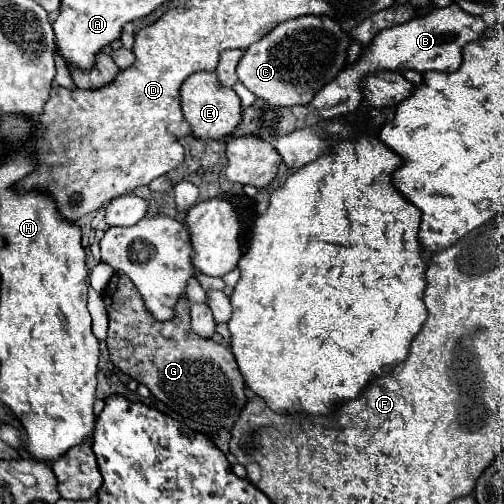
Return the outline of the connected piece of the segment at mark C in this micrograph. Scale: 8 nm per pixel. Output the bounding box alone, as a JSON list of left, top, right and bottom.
[237,15,349,105]

